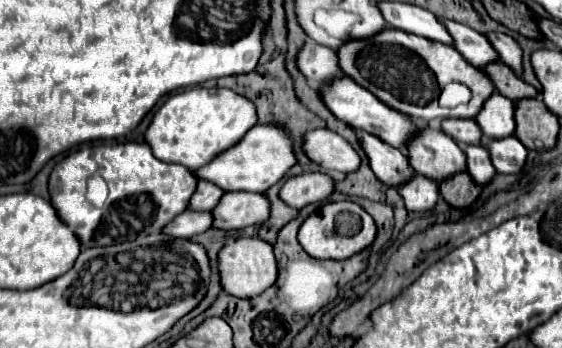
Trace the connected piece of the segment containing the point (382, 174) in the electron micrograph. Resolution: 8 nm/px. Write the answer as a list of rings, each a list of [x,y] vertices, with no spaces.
[[[353,129],[353,131],[357,135],[357,141],[359,141],[363,153],[369,159],[369,167],[373,169],[373,173],[377,175],[379,181],[383,181],[385,185],[399,187],[413,175],[409,159],[401,151],[397,151],[395,147],[389,147],[385,141],[377,139],[365,131],[357,131],[357,129]]]

